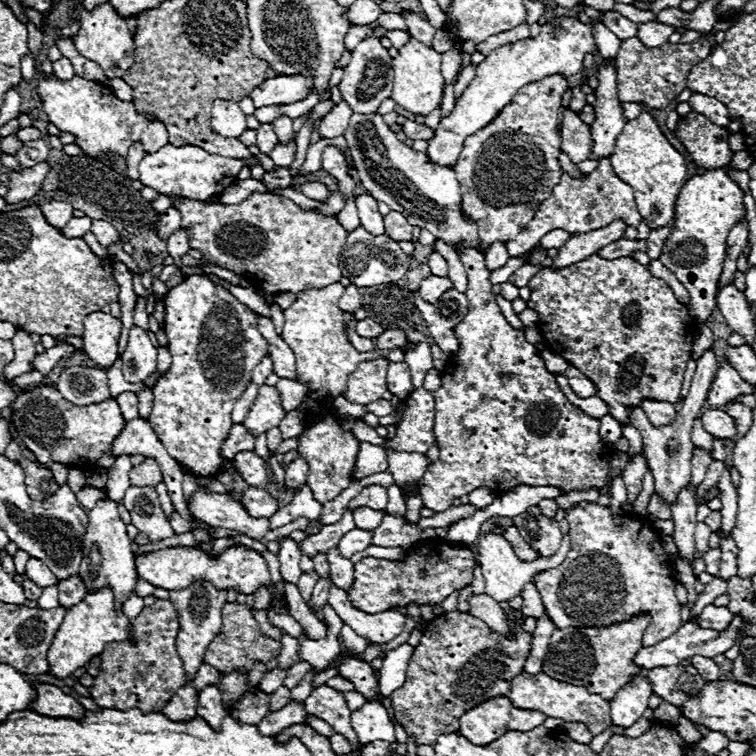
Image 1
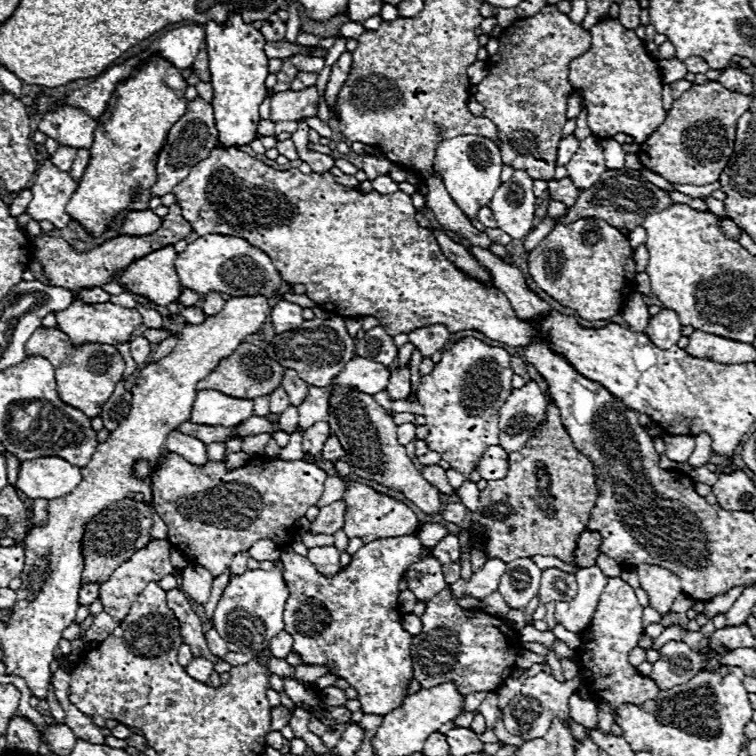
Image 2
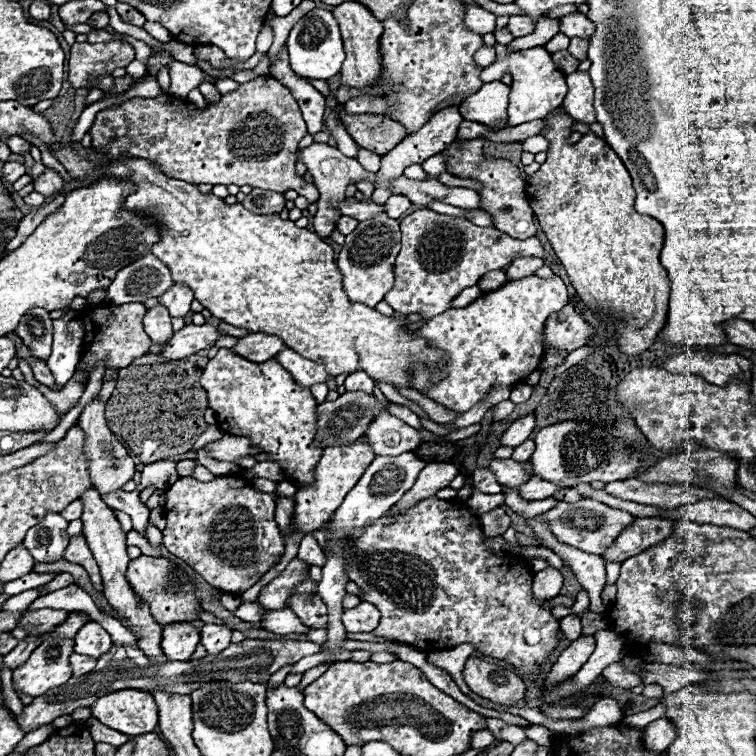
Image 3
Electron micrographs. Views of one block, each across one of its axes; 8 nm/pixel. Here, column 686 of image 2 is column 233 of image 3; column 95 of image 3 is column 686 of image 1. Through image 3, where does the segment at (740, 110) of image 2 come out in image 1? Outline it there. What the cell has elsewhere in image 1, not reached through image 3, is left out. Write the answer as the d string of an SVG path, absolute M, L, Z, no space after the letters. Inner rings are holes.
M696 114L696 118L680 120L676 136L686 146L692 160L704 170L724 168L732 162L734 152L728 144L728 132L710 118Z

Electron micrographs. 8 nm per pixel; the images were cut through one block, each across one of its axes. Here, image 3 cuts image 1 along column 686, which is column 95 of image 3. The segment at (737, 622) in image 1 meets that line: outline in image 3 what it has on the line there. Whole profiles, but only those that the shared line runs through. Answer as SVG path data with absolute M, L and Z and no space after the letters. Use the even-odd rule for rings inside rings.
M88 622L84 624L78 634L76 634L76 646L74 652L76 654L84 654L84 656L94 656L100 658L102 654L106 654L112 648L112 640L110 634L96 622Z

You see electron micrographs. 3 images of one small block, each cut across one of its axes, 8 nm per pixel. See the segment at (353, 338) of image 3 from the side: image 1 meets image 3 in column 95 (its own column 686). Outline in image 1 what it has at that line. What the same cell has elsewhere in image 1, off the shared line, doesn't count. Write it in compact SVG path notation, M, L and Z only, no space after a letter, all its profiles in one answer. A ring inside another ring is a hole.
M640 112L638 118L626 122L622 134L616 138L610 164L616 176L632 186L634 200L650 228L666 226L674 218L674 202L680 188L688 180L688 164L684 156L666 140L660 126L648 112Z

